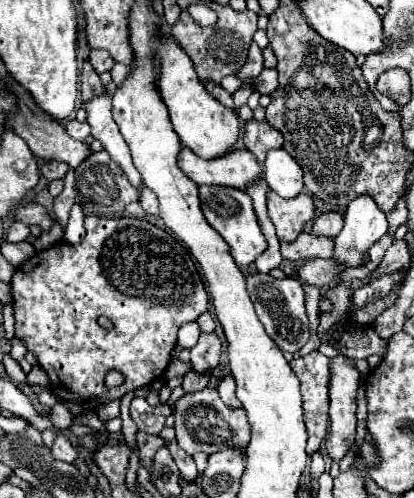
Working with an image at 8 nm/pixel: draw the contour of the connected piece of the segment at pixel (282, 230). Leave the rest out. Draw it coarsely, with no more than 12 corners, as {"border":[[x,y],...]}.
{"border":[[268,192],[268,216],[278,240],[292,242],[314,218],[310,194]]}

